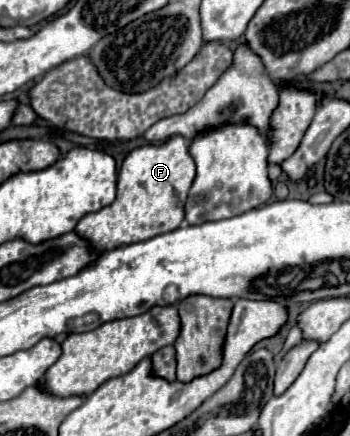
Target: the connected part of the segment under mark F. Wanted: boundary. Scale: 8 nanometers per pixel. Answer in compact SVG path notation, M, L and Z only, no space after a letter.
M174 135L160 145L134 149L118 173L116 201L96 213L88 213L76 225L76 233L90 239L96 251L110 251L120 245L152 239L184 225L184 203L196 177L196 165L182 135Z

